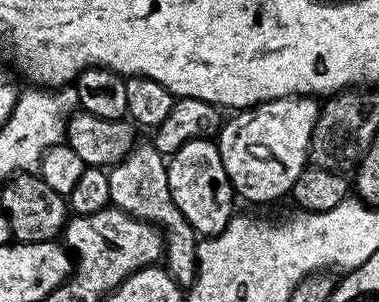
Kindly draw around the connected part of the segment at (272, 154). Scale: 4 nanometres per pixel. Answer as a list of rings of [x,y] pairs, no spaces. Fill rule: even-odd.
[[[310,96],[277,98],[271,102],[262,102],[259,106],[250,106],[247,110],[237,111],[230,116],[234,118],[227,117],[223,121],[222,128],[216,135],[218,151],[220,160],[224,160],[224,172],[228,172],[228,180],[239,199],[274,202],[277,198],[285,199],[289,195],[292,184],[296,184],[296,176],[300,176],[300,172],[307,168],[312,130],[316,128],[319,109],[319,103]]]

